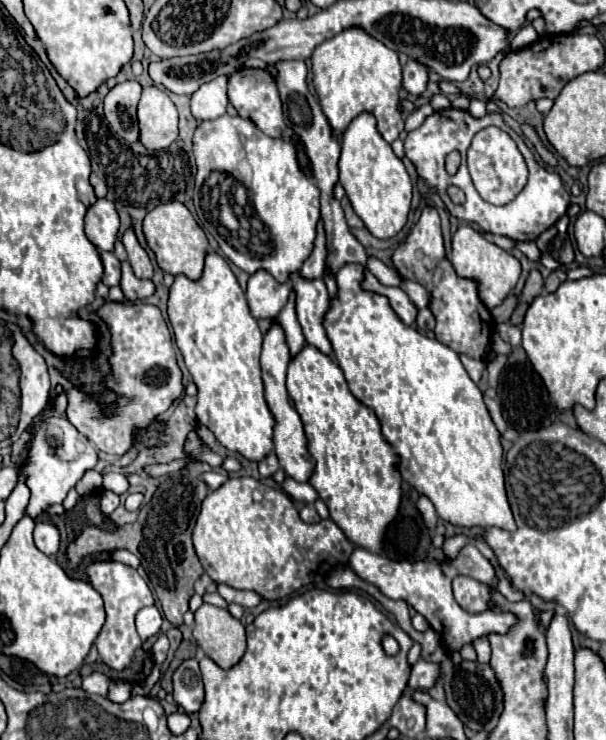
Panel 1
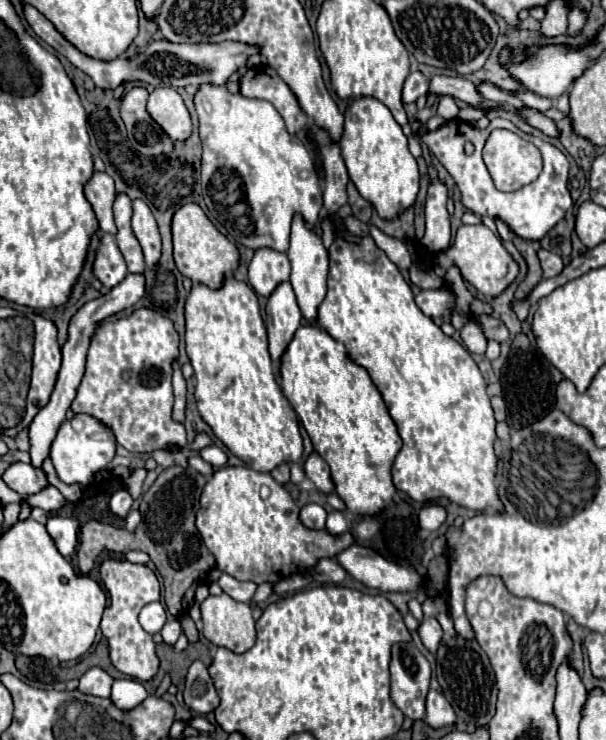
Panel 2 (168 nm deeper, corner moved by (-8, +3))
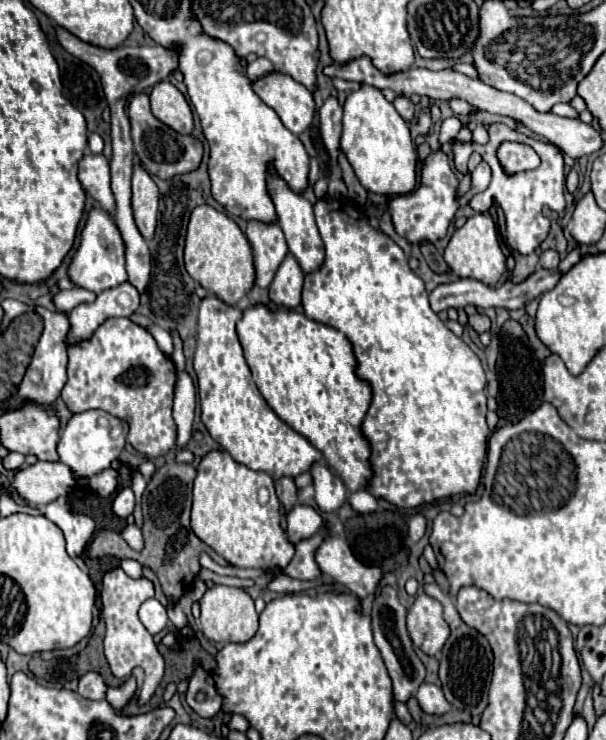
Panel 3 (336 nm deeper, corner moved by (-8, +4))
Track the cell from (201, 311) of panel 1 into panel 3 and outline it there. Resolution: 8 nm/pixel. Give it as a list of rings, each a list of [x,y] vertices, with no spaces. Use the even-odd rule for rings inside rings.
[[[209,295],[199,307],[199,333],[195,349],[195,373],[201,401],[201,419],[211,437],[239,463],[255,471],[265,471],[271,477],[277,471],[277,479],[283,475],[297,477],[321,461],[321,453],[267,405],[259,393],[249,365],[243,357],[243,349],[235,331],[241,319],[241,309],[223,303],[219,297]]]

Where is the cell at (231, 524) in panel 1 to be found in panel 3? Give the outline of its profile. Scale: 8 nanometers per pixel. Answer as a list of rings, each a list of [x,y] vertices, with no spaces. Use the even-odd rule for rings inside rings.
[[[209,451],[199,467],[193,481],[193,509],[191,529],[193,533],[225,557],[233,567],[255,567],[255,569],[283,569],[293,559],[293,543],[281,529],[281,505],[275,495],[273,479],[263,471],[253,471],[237,463],[227,451]],[[267,487],[271,499],[267,505],[259,505],[257,491]]]

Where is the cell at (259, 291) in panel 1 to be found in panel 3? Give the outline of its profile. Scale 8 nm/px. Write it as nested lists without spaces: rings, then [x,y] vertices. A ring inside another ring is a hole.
[[[247,221],[245,229],[247,239],[255,251],[255,267],[257,267],[257,285],[269,287],[279,269],[281,261],[287,255],[287,243],[283,231],[277,223],[259,223]]]

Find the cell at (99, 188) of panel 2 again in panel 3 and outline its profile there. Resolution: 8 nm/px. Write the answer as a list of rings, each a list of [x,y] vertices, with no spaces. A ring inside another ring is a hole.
[[[85,153],[79,161],[79,181],[83,189],[99,201],[99,205],[113,213],[115,211],[115,197],[111,191],[111,175],[109,175],[109,161],[103,155]]]

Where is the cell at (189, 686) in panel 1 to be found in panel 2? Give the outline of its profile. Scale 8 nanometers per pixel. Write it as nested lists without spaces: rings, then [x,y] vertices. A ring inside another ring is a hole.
[[[195,660],[187,672],[183,700],[195,714],[201,716],[213,712],[219,706],[219,696],[215,692],[213,680],[201,660]]]

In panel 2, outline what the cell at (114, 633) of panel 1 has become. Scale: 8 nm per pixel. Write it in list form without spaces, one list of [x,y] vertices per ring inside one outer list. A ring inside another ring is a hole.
[[[113,558],[103,560],[99,574],[111,600],[101,620],[101,632],[107,638],[111,664],[127,676],[133,676],[137,680],[151,680],[157,674],[159,660],[155,656],[155,642],[151,634],[147,634],[141,628],[137,616],[145,604],[161,598],[159,580],[153,574],[153,570],[149,570],[145,564],[133,564],[127,560],[113,560]]]

